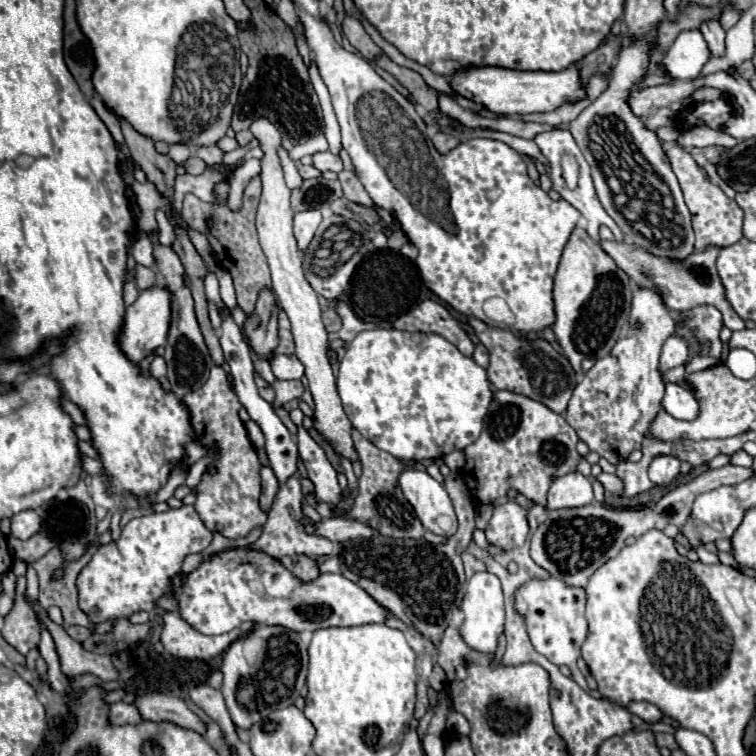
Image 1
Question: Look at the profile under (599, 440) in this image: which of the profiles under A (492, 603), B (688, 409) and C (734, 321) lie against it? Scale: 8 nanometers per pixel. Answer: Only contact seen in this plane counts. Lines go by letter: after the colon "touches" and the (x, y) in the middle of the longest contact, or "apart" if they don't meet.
A: apart
B: touches (663, 395)
C: touches (653, 290)

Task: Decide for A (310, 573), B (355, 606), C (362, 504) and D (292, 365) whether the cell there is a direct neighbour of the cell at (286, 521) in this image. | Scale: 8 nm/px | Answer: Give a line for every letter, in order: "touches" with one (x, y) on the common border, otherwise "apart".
A: touches (299, 553)
B: touches (265, 552)
C: apart
D: apart

